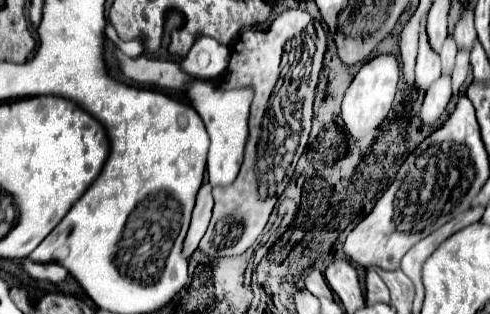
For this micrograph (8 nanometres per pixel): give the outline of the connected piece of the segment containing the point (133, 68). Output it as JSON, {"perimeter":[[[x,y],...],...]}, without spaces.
{"perimeter":[[[119,47],[115,49],[115,57],[119,61],[121,73],[137,83],[149,83],[159,85],[163,89],[185,89],[185,83],[191,81],[191,77],[183,75],[179,65],[175,61],[159,61],[159,59],[131,59],[127,57]]]}

